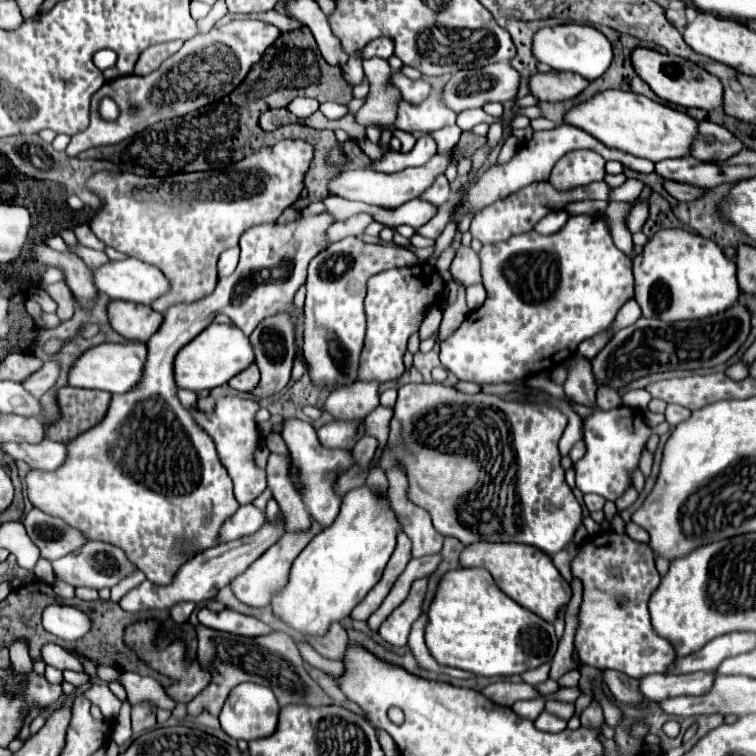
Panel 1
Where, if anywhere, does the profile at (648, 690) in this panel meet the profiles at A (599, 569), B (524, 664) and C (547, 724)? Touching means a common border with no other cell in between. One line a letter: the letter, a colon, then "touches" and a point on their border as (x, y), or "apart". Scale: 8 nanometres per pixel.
A: touches (651, 673)
B: apart
C: apart

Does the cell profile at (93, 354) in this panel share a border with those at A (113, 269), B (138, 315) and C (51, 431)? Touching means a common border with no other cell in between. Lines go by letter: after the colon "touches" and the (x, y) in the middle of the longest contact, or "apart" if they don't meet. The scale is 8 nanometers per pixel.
A: apart
B: touches (136, 341)
C: touches (90, 388)

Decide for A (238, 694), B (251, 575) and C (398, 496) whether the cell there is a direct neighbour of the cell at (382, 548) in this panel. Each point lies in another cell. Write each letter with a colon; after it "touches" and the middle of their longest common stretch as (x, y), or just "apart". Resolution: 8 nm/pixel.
A: apart
B: touches (292, 564)
C: touches (394, 512)

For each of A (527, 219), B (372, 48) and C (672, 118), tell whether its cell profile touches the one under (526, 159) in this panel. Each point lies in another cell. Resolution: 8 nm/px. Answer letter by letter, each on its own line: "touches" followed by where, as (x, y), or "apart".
A: touches (508, 195)
B: apart
C: touches (606, 145)

